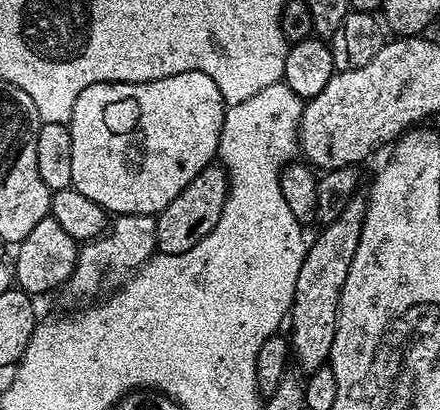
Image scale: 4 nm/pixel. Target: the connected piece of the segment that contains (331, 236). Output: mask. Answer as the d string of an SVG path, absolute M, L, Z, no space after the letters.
M356 194L341 210L341 214L331 224L322 229L323 233L314 241L310 241L305 258L301 262L301 274L297 274L297 290L295 291L295 301L291 304L289 313L289 343L294 359L298 367L304 373L316 372L318 368L324 367L330 361L333 338L337 330L337 318L339 317L339 299L341 290L345 286L345 278L349 274L349 266L353 263L353 254L357 254L357 242L361 238L361 226L365 218L367 201L362 195Z

